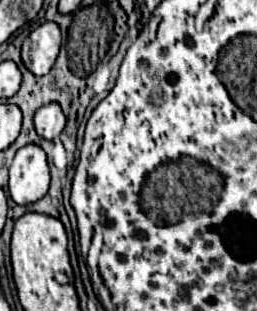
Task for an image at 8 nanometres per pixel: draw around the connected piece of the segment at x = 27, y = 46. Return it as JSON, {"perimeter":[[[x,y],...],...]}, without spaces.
{"perimeter":[[[52,21],[36,27],[22,43],[22,63],[36,77],[48,75],[60,51],[60,27]]]}

